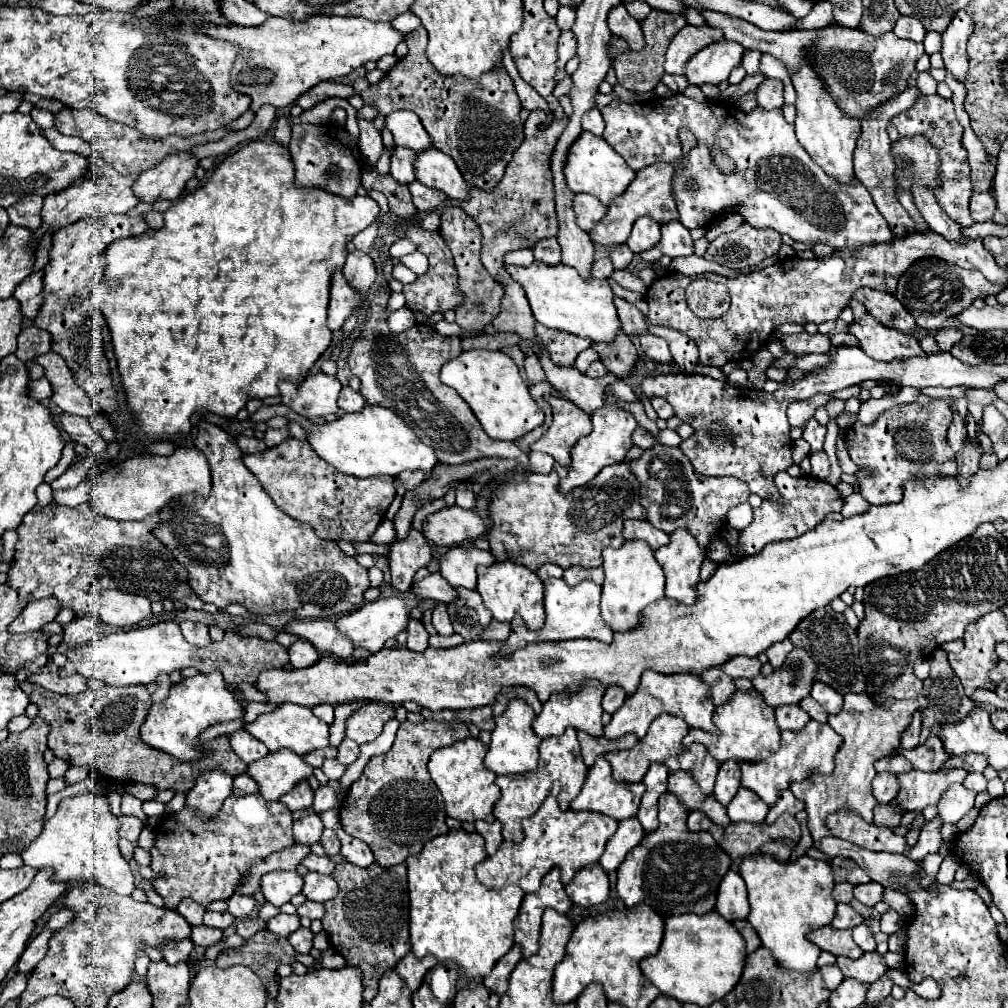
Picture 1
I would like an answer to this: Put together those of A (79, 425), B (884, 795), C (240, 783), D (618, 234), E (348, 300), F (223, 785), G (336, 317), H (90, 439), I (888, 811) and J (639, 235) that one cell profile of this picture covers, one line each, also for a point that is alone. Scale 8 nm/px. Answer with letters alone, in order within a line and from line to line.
A H
B
C
D
E G
F
I
J

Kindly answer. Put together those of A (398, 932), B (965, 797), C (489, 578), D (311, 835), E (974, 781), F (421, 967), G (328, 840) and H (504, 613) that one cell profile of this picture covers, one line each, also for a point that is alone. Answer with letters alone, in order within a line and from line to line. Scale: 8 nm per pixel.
A
B
C H
D
E
F
G

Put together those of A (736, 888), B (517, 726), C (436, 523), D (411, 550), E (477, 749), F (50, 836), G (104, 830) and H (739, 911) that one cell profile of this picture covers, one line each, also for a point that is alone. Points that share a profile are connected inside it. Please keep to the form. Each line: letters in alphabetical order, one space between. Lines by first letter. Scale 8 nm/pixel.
A H
B
C
D
E
F G

